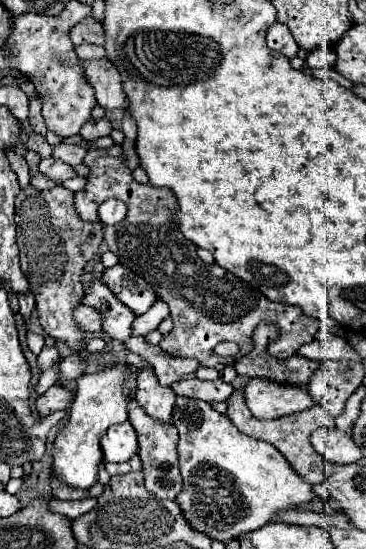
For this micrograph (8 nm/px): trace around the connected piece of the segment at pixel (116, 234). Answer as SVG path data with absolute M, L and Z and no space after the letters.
M115 144L111 148L91 148L83 162L91 168L91 174L87 176L87 186L81 192L75 192L75 208L83 220L99 222L97 208L107 198L117 198L127 204L127 216L123 222L119 222L115 226L103 226L105 242L109 244L109 250L119 256L119 264L125 264L135 274L143 276L153 286L157 296L169 304L171 318L173 318L173 330L169 334L165 334L159 344L165 352L169 352L173 356L195 358L201 366L217 366L219 362L227 364L229 358L217 356L215 346L219 342L235 342L239 346L237 358L247 356L253 350L253 332L261 322L271 322L279 328L279 336L267 344L267 352L275 358L289 358L289 356L297 354L297 350L303 344L307 344L315 338L317 330L321 328L321 320L317 320L313 316L305 316L301 312L301 308L297 308L297 306L271 302L257 288L249 286L247 282L243 282L241 278L223 270L221 266L201 262L201 258L197 256L197 246L179 232L177 222L173 220L173 216L177 214L177 198L173 196L173 190L155 188L151 184L139 184L133 178L133 172L129 170L127 160L125 160L125 152L119 144Z

